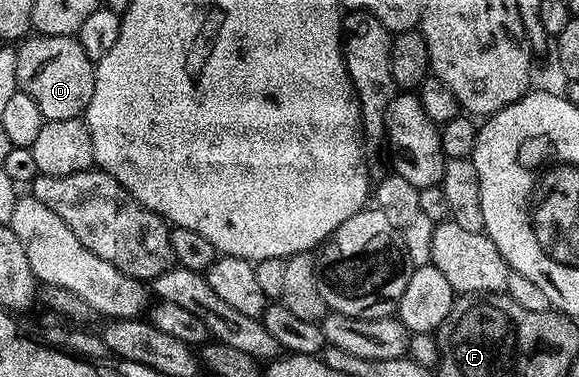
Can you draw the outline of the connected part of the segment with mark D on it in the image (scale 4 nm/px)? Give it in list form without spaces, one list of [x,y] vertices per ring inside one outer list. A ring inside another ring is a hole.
[[[36,34],[19,43],[16,51],[16,85],[34,104],[38,104],[38,112],[49,122],[54,120],[70,120],[80,118],[90,104],[90,96],[94,96],[94,76],[96,67],[94,59],[86,56],[79,37],[46,36]]]

